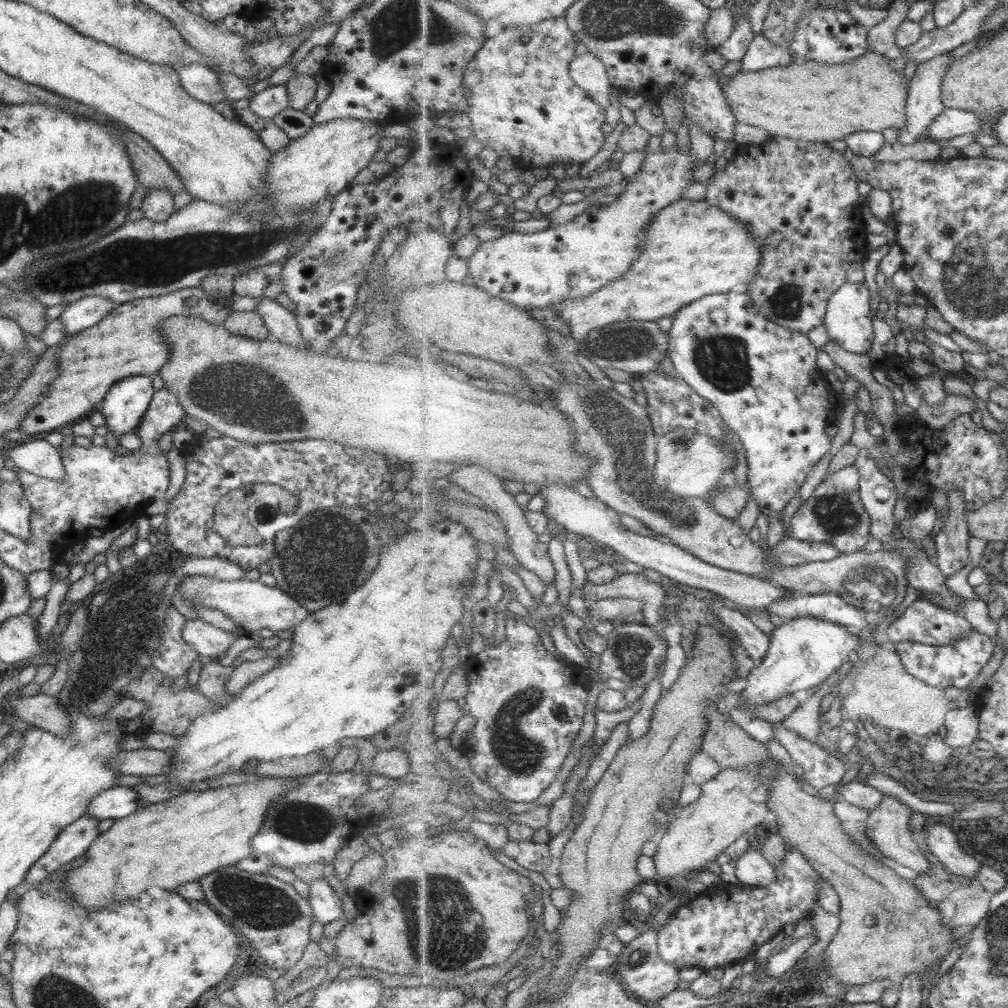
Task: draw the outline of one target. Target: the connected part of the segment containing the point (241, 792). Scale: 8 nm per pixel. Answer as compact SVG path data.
M257 777L254 782L225 785L204 792L182 792L161 803L143 805L130 816L115 819L106 832L99 834L85 851L85 866L71 870L63 878L63 882L67 882L65 892L71 894L73 900L83 908L105 908L105 904L113 904L115 900L135 898L149 886L171 890L181 883L198 881L218 868L235 865L249 857L249 842L261 830L269 805L273 805L277 797L289 791L289 786L293 783L293 777Z

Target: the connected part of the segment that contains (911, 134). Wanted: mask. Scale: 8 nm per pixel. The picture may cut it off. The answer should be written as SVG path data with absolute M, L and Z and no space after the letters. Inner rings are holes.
M945 53L918 65L908 86L908 115L905 128L901 128L898 134L899 143L910 145L923 140L932 122L946 109L942 100L942 85L952 61L952 54Z

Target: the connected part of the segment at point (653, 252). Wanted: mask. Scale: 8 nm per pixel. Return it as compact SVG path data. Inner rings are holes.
M705 198L693 201L681 199L660 210L648 226L649 236L643 248L643 254L627 272L627 278L621 276L619 280L601 288L593 296L567 300L556 310L563 322L569 324L572 336L577 340L587 339L596 334L602 326L607 324L621 324L633 320L653 322L659 318L671 317L679 313L687 304L691 304L711 294L748 292L749 285L756 280L762 264L762 248L753 233L740 221L719 207L709 204Z

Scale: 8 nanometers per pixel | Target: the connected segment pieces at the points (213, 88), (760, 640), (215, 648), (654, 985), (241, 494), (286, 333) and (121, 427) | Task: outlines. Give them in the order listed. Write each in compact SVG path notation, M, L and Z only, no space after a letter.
M191 63L175 68L177 81L183 91L195 100L201 101L203 104L212 106L216 102L222 100L228 101L223 94L217 72L205 65Z
M718 601L708 603L718 620L735 633L749 657L761 663L770 649L770 636L757 628L741 611L727 608Z
M187 619L182 628L182 639L198 655L209 656L216 659L218 654L226 652L229 645L244 635L243 632L235 630L235 633L226 633L199 619Z
M651 928L642 932L626 945L617 968L612 970L614 976L623 983L623 986L636 992L645 1003L657 1002L664 996L668 996L678 989L677 986L681 982L679 969L661 958L658 939L658 932Z
M250 484L230 490L215 503L212 512L212 529L229 545L246 549L249 545L258 545L264 539L260 533L258 520L261 516L273 516L277 508L273 504L257 504L257 486Z
M260 299L256 307L256 313L263 320L270 338L283 342L283 345L295 349L304 347L304 338L295 324L293 314L282 308L279 304L269 299Z
M153 375L126 376L105 393L99 413L116 439L134 433L139 427L152 399L152 378Z

